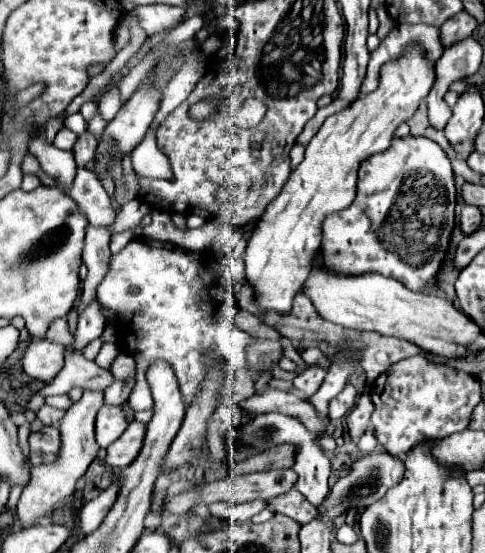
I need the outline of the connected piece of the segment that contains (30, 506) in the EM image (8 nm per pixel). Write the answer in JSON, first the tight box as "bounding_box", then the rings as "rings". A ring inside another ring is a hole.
{"bounding_box":[17,391,103,529],"rings":[[[83,391],[83,397],[67,409],[59,427],[63,445],[61,445],[57,463],[33,467],[31,481],[21,493],[21,499],[17,505],[17,517],[23,529],[29,525],[35,525],[41,517],[51,515],[67,497],[73,495],[77,483],[81,481],[81,477],[85,475],[87,467],[91,465],[91,461],[97,457],[97,451],[99,451],[95,443],[95,417],[101,407],[103,407],[103,391]]]}

